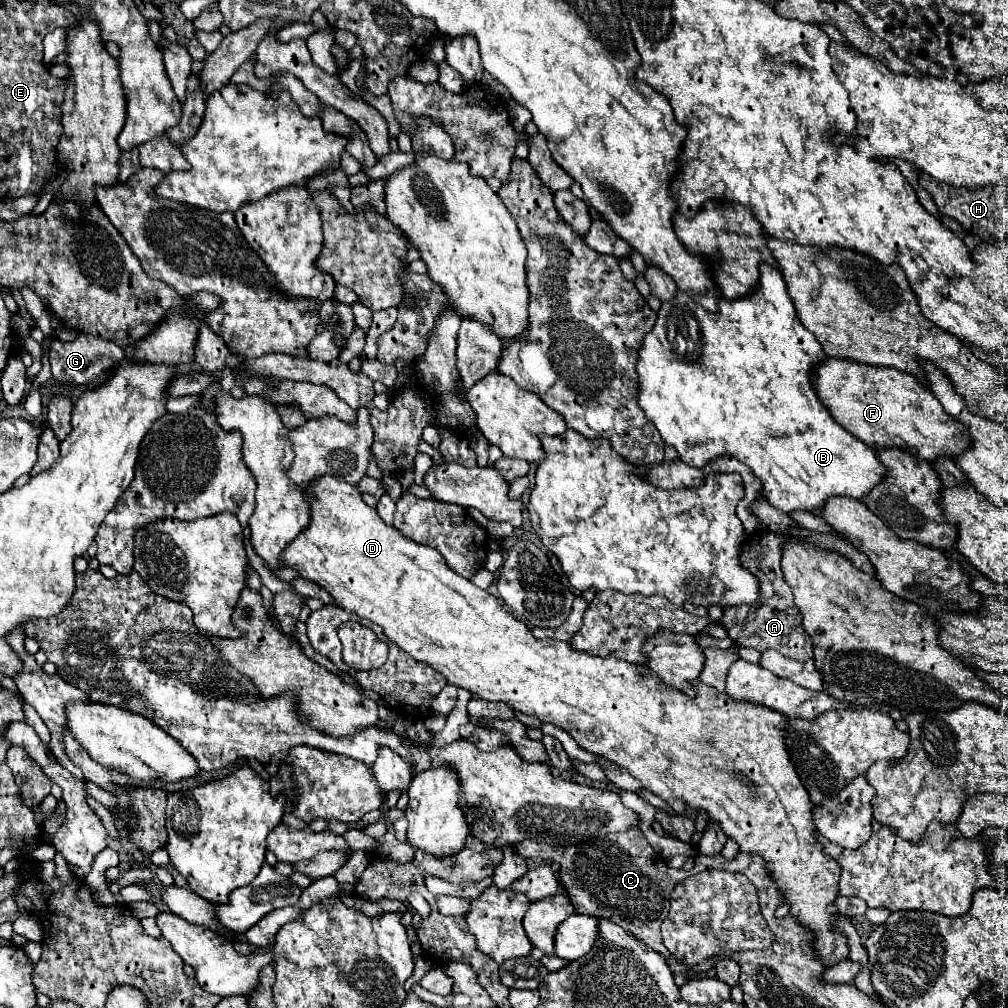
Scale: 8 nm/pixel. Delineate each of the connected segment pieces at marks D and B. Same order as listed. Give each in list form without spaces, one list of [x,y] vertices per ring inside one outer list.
[[[324,475],[310,481],[308,487],[298,489],[310,505],[310,525],[306,525],[300,537],[288,543],[284,555],[280,555],[282,567],[294,569],[304,579],[320,585],[342,609],[380,625],[388,639],[416,661],[442,673],[448,683],[482,699],[504,701],[520,713],[536,715],[540,721],[568,731],[582,749],[624,767],[645,789],[660,795],[678,815],[684,815],[686,805],[706,809],[708,817],[716,819],[724,833],[740,845],[740,851],[758,853],[768,861],[768,869],[774,881],[780,883],[790,913],[814,931],[814,947],[822,961],[832,967],[848,957],[846,937],[830,931],[832,915],[836,913],[834,899],[838,897],[840,867],[836,859],[822,853],[822,845],[816,841],[812,803],[784,747],[782,729],[786,721],[782,713],[756,703],[734,701],[702,681],[692,685],[694,697],[688,697],[640,665],[616,657],[594,657],[572,649],[564,641],[538,641],[492,593],[452,573],[440,551],[410,541],[394,525],[386,525],[376,509],[362,501],[354,485]]]
[[[760,263],[760,279],[758,285],[752,293],[748,293],[746,297],[740,299],[726,299],[726,297],[718,297],[718,311],[706,311],[692,293],[676,289],[676,297],[672,297],[672,301],[664,301],[660,305],[658,311],[658,319],[654,323],[654,327],[644,335],[644,341],[638,349],[638,361],[636,361],[636,373],[638,373],[638,383],[640,383],[640,391],[638,391],[638,405],[640,409],[646,413],[646,419],[654,423],[654,427],[658,429],[660,437],[666,441],[666,445],[672,445],[678,453],[680,459],[692,467],[702,469],[708,461],[712,461],[714,457],[726,453],[736,457],[738,461],[742,461],[744,465],[748,465],[754,475],[762,481],[762,495],[766,497],[768,503],[772,503],[772,507],[790,513],[796,509],[804,509],[804,511],[812,511],[824,505],[824,501],[832,495],[846,495],[846,497],[856,497],[862,499],[868,489],[872,489],[872,485],[878,485],[880,479],[884,477],[886,469],[884,465],[878,461],[876,451],[872,447],[868,447],[864,441],[856,439],[852,433],[848,433],[842,425],[838,425],[834,421],[834,417],[830,415],[830,411],[820,403],[812,383],[810,383],[810,369],[816,365],[816,361],[820,361],[824,355],[824,351],[820,349],[814,333],[810,333],[798,319],[796,309],[794,309],[794,301],[790,299],[788,291],[786,291],[786,283],[782,279],[782,273],[768,265],[768,263]]]

